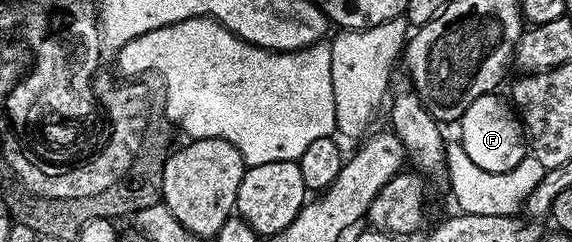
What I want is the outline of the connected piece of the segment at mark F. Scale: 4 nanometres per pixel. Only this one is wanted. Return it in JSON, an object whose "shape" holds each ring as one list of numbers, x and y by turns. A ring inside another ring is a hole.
{"shape":[[499,93,483,94,466,108,466,112,460,117,458,123,458,141,478,164,478,168,486,168,486,172,510,172,522,164,526,157,526,131,524,123,511,101,507,97,499,98]]}

